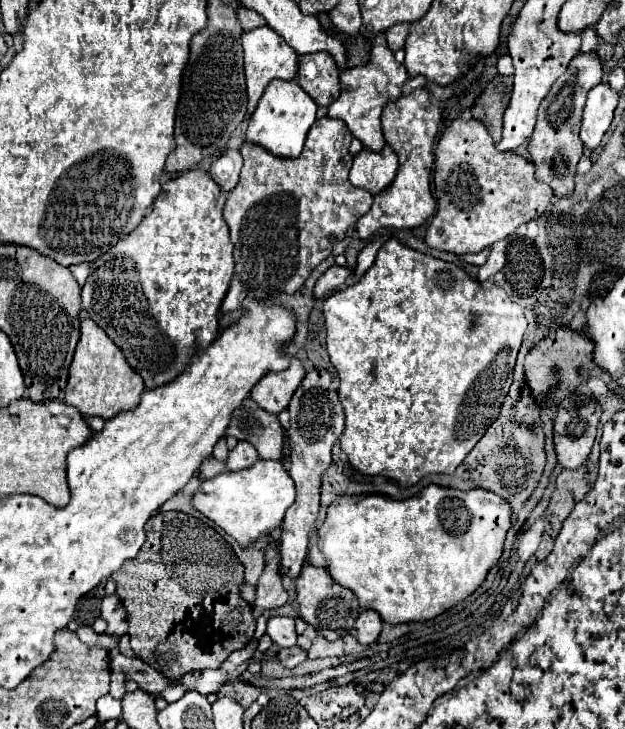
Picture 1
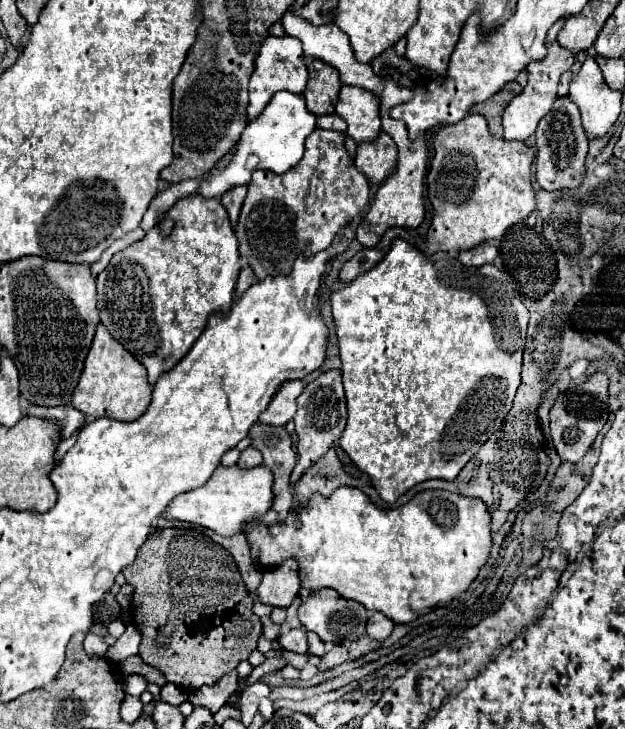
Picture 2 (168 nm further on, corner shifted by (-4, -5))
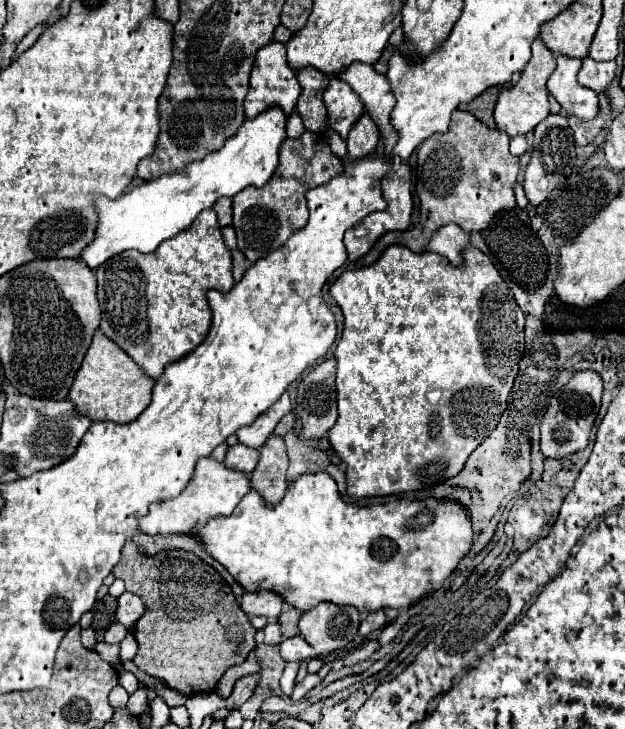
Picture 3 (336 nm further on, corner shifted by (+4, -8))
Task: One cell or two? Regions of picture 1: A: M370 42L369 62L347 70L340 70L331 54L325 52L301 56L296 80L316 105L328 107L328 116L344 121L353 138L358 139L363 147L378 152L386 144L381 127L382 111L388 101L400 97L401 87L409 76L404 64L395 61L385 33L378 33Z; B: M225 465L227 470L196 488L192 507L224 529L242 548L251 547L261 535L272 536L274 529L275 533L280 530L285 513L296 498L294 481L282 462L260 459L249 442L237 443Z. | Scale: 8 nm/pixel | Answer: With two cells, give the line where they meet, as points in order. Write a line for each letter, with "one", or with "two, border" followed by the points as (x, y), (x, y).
A: two, border (341, 70), (339, 74), (339, 95), (328, 107)
B: two, border (259, 459), (246, 468), (227, 470)

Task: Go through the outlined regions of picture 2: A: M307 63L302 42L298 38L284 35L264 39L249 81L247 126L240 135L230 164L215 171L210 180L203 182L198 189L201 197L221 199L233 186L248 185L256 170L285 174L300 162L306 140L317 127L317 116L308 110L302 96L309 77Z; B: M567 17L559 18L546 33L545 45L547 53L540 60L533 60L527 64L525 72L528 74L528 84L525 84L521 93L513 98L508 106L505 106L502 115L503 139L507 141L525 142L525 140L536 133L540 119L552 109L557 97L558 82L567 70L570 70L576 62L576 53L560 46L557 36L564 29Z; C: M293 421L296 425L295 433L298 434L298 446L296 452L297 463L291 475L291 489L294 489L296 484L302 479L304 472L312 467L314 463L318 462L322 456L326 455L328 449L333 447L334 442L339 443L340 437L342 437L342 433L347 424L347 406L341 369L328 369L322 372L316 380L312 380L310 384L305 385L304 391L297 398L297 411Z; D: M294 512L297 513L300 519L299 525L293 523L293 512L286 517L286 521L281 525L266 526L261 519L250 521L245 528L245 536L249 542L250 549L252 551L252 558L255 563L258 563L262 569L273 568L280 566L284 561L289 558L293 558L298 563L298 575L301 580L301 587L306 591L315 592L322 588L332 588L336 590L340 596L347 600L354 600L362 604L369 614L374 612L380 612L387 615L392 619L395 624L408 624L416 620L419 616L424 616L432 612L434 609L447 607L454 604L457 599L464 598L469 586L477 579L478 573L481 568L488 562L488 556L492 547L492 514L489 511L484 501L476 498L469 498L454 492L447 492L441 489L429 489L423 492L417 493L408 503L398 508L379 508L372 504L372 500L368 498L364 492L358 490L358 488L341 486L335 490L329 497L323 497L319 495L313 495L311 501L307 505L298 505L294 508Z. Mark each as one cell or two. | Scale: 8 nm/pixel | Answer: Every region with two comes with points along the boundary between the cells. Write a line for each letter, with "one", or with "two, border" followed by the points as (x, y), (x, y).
A: two, border (301, 94), (279, 90), (267, 102), (261, 112), (247, 123)
B: one
C: one
D: one

